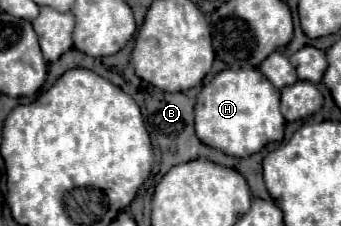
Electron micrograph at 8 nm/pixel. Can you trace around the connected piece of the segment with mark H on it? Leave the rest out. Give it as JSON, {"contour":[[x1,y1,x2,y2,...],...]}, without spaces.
{"contour":[[255,67,225,69,213,77,197,95,195,103,195,133,213,149,233,157,249,157,261,151,267,143,283,139,285,119,279,111,279,89]]}

